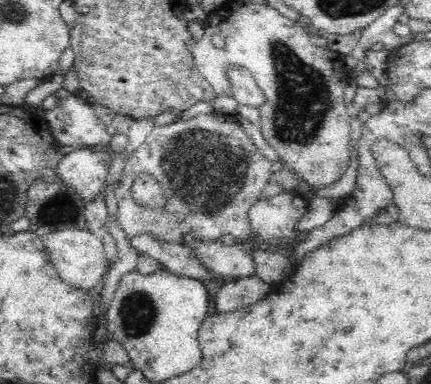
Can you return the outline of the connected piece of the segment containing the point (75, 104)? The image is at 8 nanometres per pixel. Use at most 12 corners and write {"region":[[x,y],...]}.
{"region":[[71,94],[44,110],[59,146],[110,145],[93,105]]}

